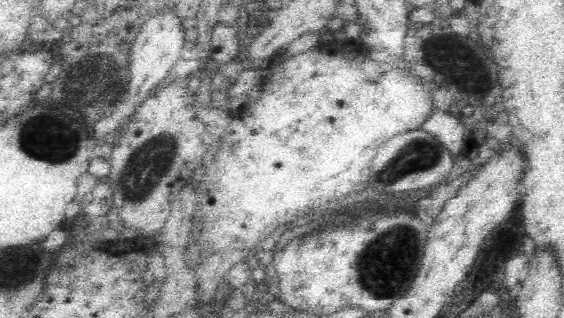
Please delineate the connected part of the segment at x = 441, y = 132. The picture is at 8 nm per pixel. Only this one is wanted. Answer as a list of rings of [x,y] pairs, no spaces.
[[[435,107],[430,108],[430,116],[420,128],[435,136],[452,154],[464,158],[468,146],[466,127],[453,114]]]

